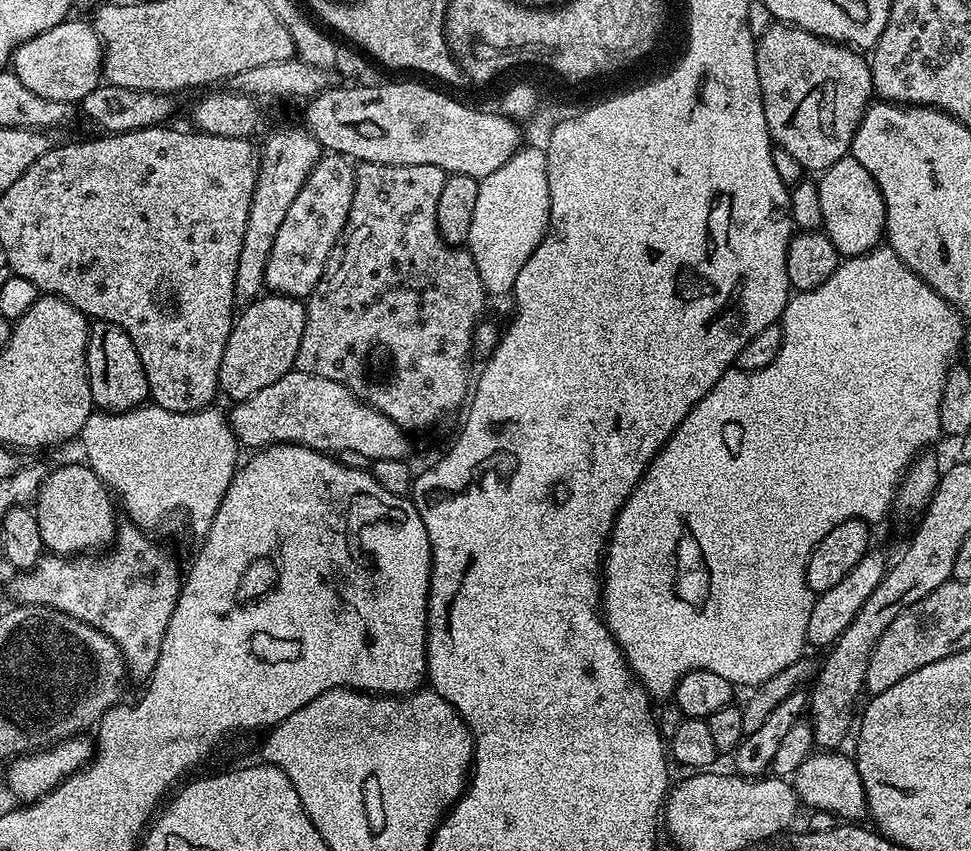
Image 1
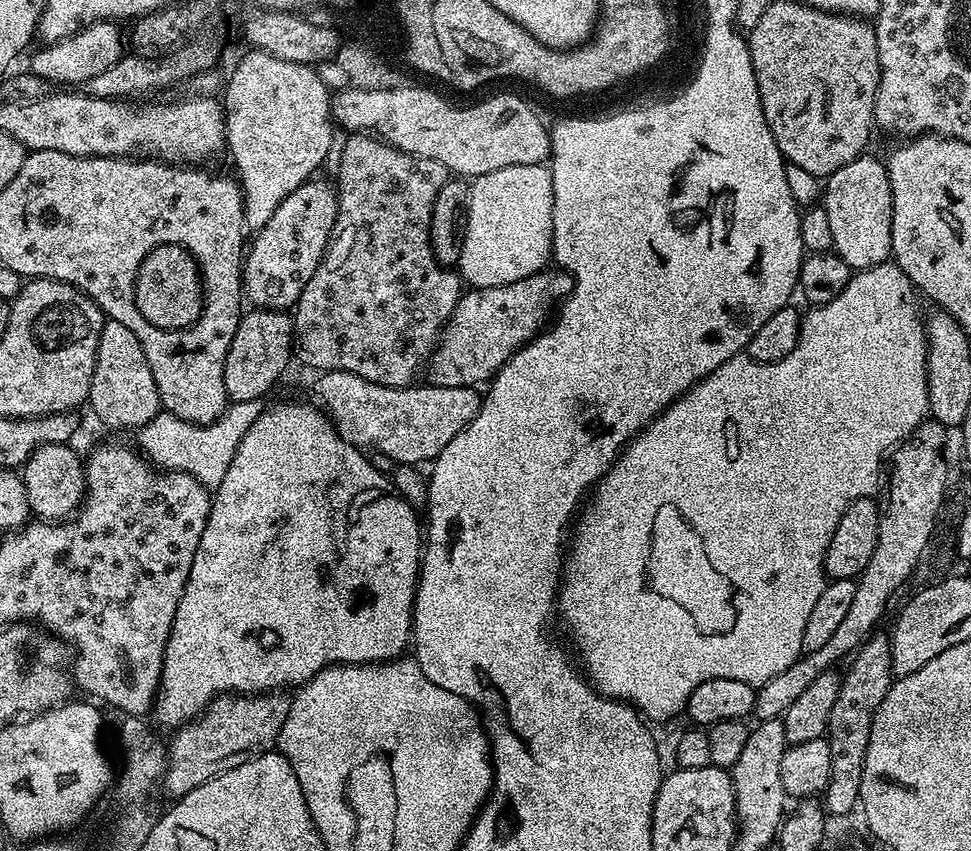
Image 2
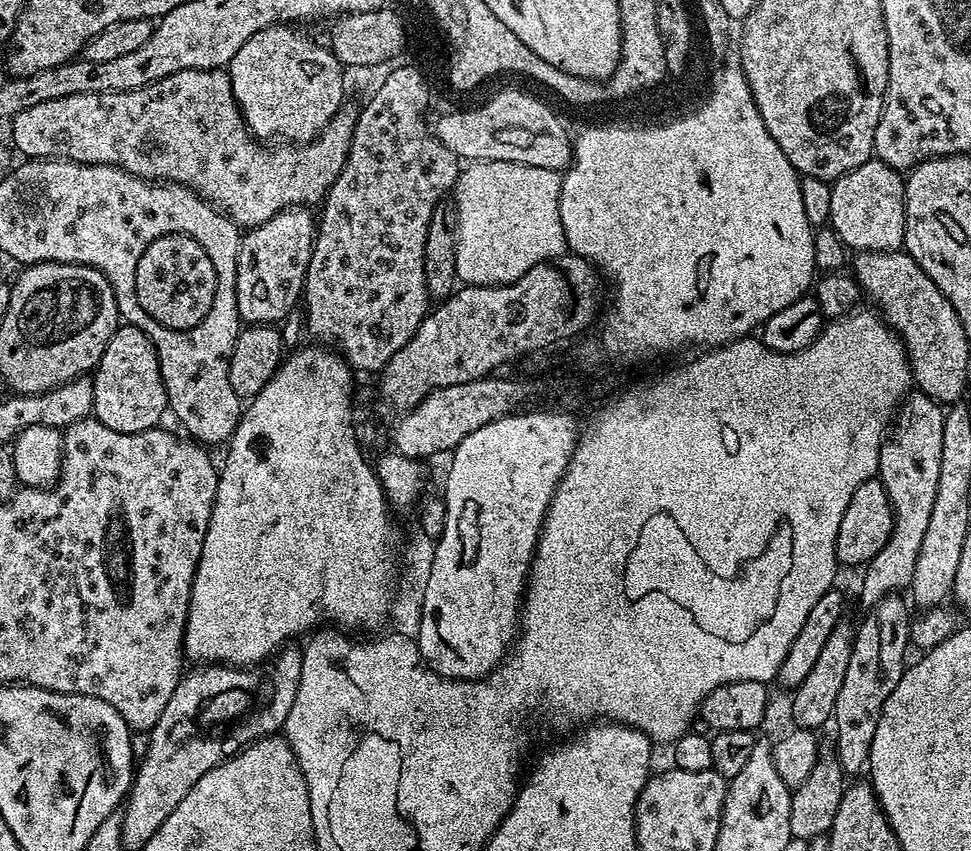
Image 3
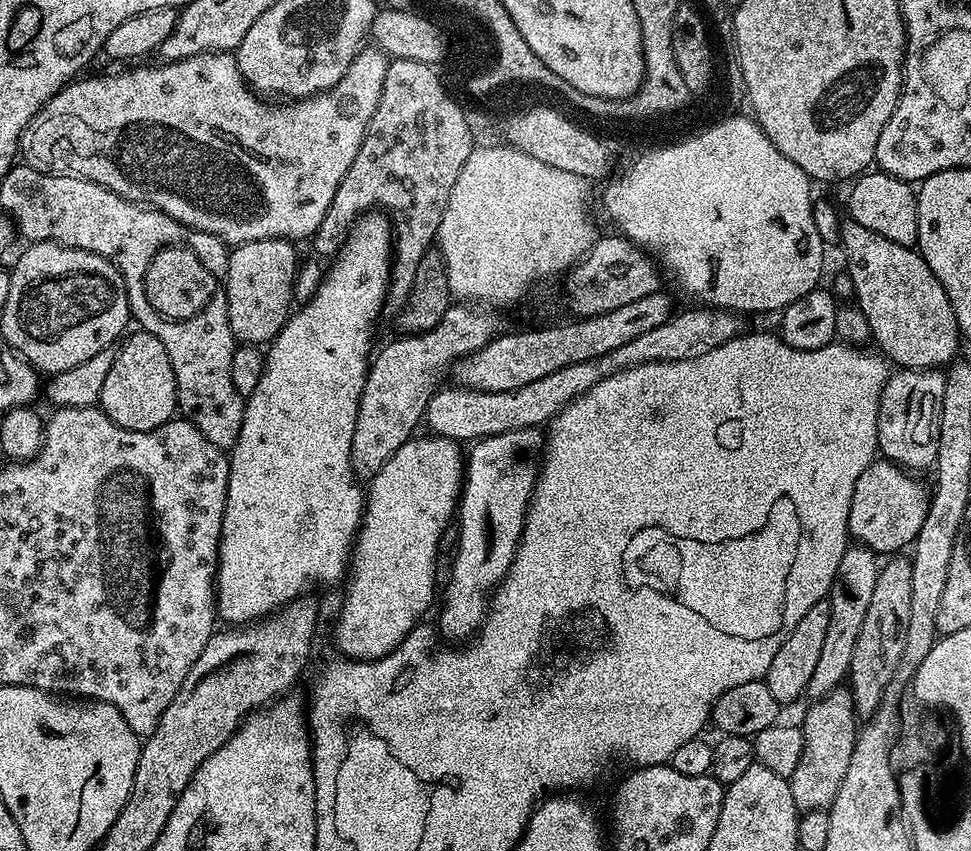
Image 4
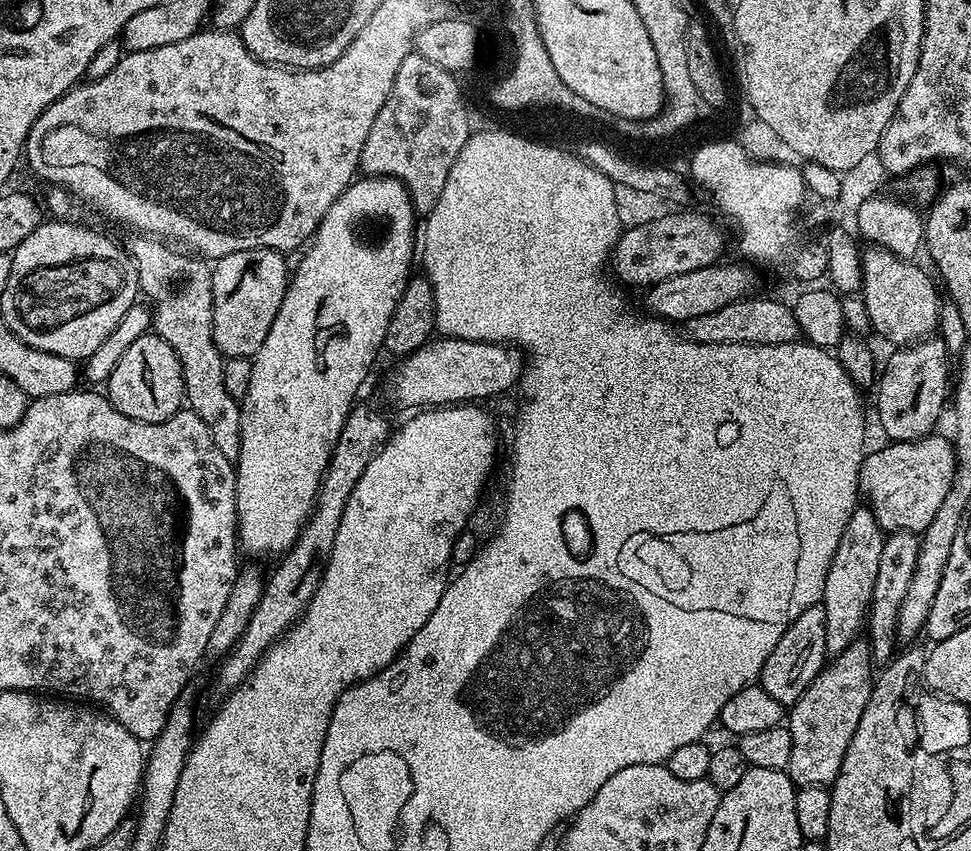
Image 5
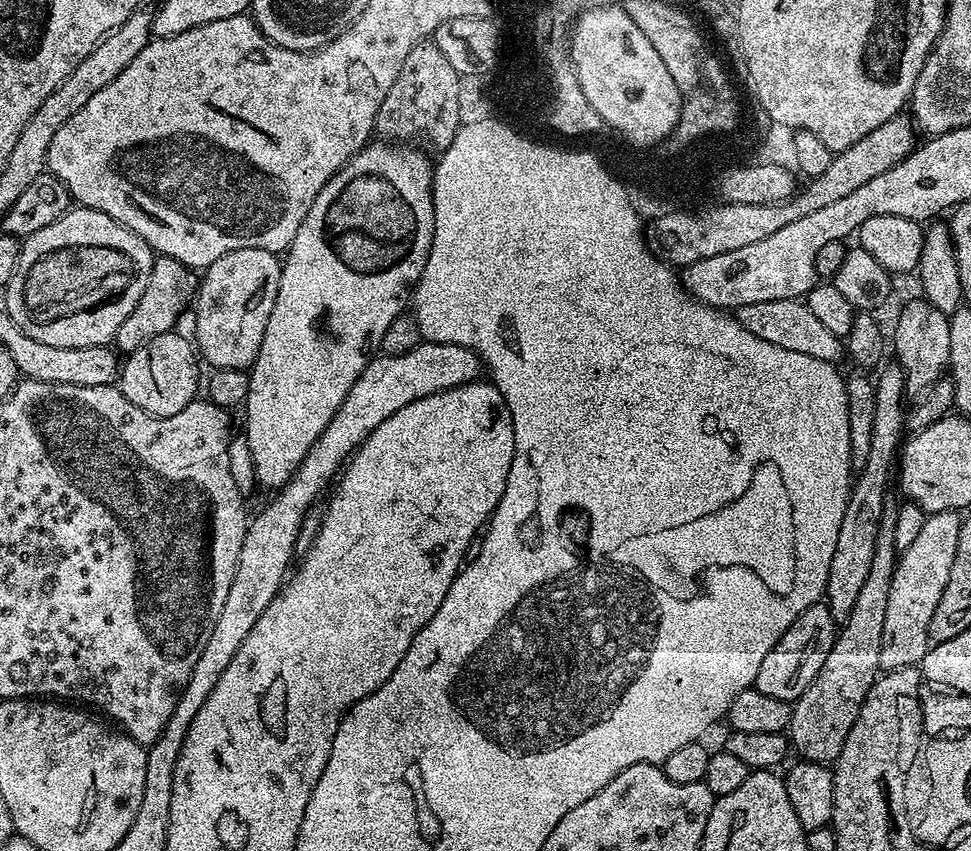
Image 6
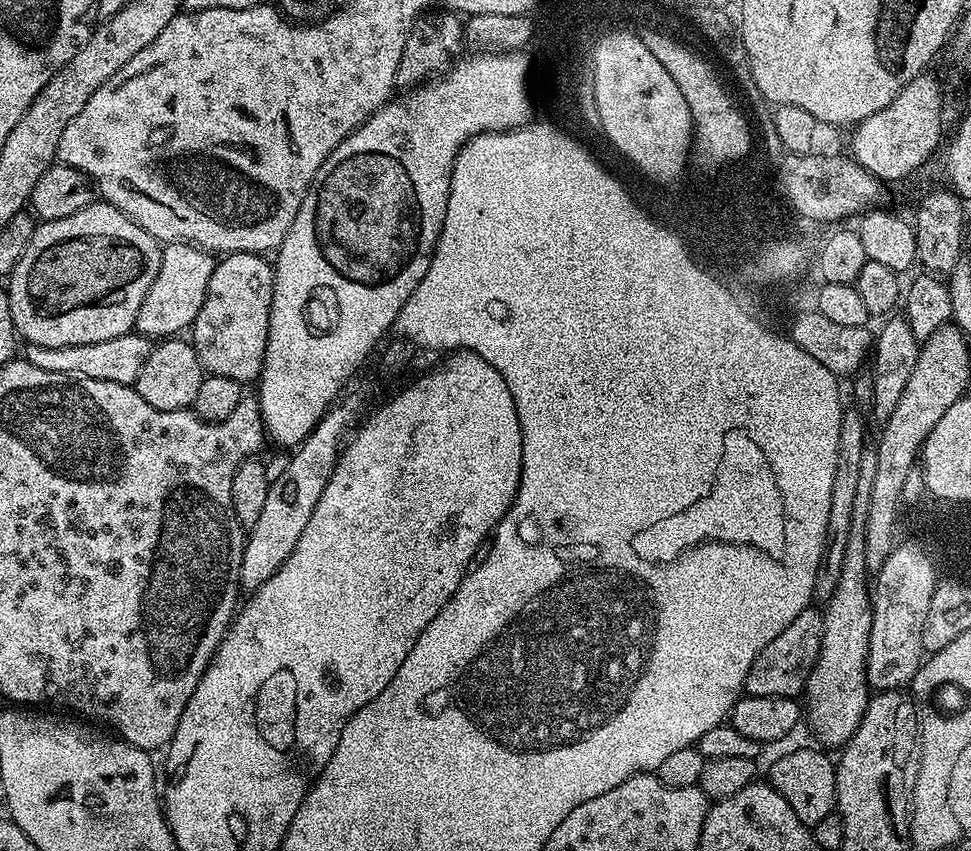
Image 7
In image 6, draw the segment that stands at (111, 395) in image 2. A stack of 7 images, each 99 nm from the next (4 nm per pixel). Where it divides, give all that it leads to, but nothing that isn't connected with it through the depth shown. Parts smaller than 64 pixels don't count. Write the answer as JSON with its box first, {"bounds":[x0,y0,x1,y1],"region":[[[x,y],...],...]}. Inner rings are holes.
{"bounds":[118,330,202,414],"region":[[[173,330],[145,340],[142,346],[138,346],[138,350],[127,353],[120,369],[118,387],[127,400],[134,402],[138,410],[146,410],[146,414],[178,414],[182,406],[197,399],[196,387],[199,384],[201,387],[202,384],[202,372],[200,376],[199,367],[201,368],[201,365],[198,363],[198,352],[193,341],[189,337],[187,340],[180,330]]]}

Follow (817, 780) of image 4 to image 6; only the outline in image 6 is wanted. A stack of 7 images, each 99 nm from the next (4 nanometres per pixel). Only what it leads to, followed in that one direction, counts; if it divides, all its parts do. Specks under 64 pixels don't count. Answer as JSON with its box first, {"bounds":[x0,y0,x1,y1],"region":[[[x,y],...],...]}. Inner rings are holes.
{"bounds":[786,507,898,765],"region":[[[885,507],[874,546],[874,562],[870,562],[870,574],[866,574],[866,582],[862,582],[858,602],[854,602],[854,610],[842,621],[830,654],[826,654],[826,662],[822,662],[822,670],[818,670],[814,682],[810,682],[808,689],[792,704],[792,717],[786,729],[791,747],[797,757],[815,764],[835,765],[870,686],[874,686],[882,672],[882,626],[886,622],[886,602],[898,559],[894,538],[896,511],[895,507]]]}

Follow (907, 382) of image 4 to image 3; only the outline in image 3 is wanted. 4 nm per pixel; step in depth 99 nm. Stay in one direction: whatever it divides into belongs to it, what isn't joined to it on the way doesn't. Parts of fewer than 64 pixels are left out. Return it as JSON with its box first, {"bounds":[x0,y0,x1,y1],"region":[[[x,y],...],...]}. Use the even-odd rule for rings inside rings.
{"bounds":[860,390,945,609],"region":[[[919,390],[913,391],[904,397],[900,407],[897,408],[894,423],[891,425],[883,446],[880,447],[880,471],[878,473],[878,479],[881,486],[886,490],[888,501],[892,507],[892,533],[886,542],[886,546],[882,546],[882,550],[878,550],[878,554],[873,560],[863,565],[862,572],[864,572],[864,577],[860,580],[860,600],[865,604],[865,609],[872,609],[880,600],[899,593],[902,590],[899,588],[907,589],[914,578],[914,566],[918,562],[918,550],[922,546],[922,538],[925,536],[926,529],[930,522],[930,513],[932,507],[934,507],[934,497],[938,495],[938,473],[942,470],[942,426],[944,425],[944,413],[945,409],[931,397],[924,395],[924,393]]]}

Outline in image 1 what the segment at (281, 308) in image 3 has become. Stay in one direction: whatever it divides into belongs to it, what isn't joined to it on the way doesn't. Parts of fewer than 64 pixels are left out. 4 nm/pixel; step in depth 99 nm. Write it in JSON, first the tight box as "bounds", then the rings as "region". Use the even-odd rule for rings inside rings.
{"bounds":[264,154,356,298],"region":[[[339,154],[321,155],[298,190],[298,196],[290,202],[290,210],[286,210],[286,219],[282,221],[282,226],[278,226],[278,234],[274,234],[264,274],[265,285],[273,293],[307,298],[314,286],[318,286],[348,224],[355,185],[356,173],[345,157]]]}

